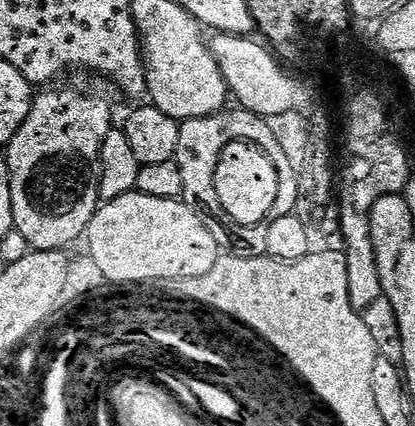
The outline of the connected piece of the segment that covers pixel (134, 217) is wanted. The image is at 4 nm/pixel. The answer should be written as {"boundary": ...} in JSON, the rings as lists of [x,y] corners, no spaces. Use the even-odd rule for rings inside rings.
{"boundary":[[[135,190],[105,201],[89,219],[86,240],[87,236],[88,254],[101,269],[105,281],[114,284],[152,284],[154,280],[179,282],[198,278],[210,274],[222,255],[222,245],[195,217],[190,204],[182,200],[153,198]]]}

